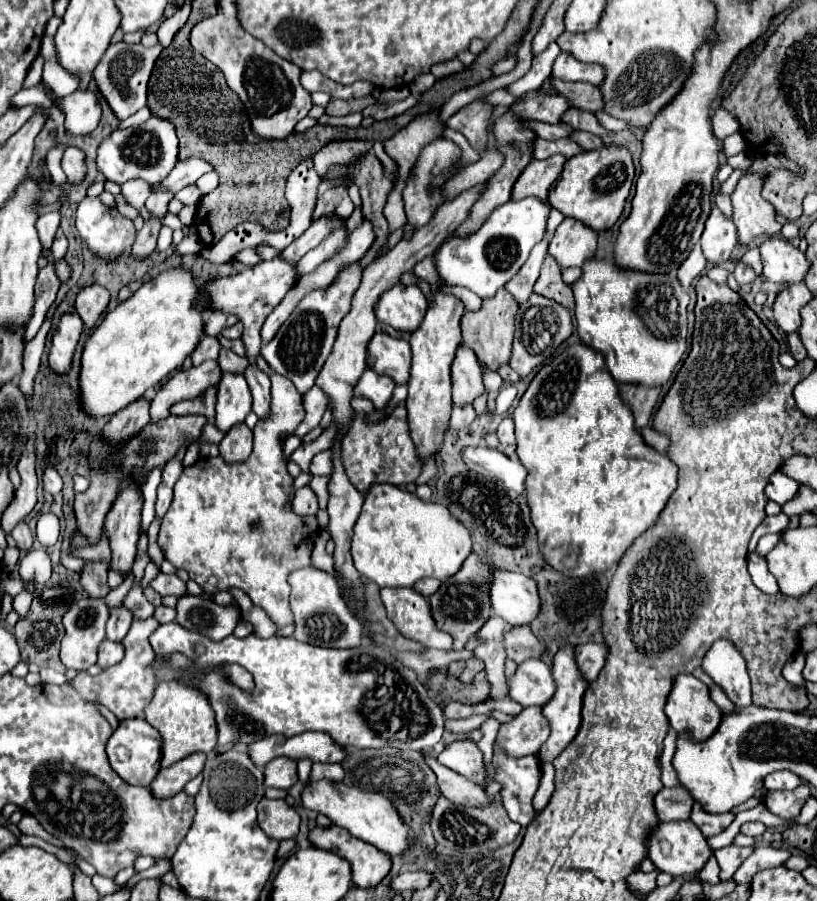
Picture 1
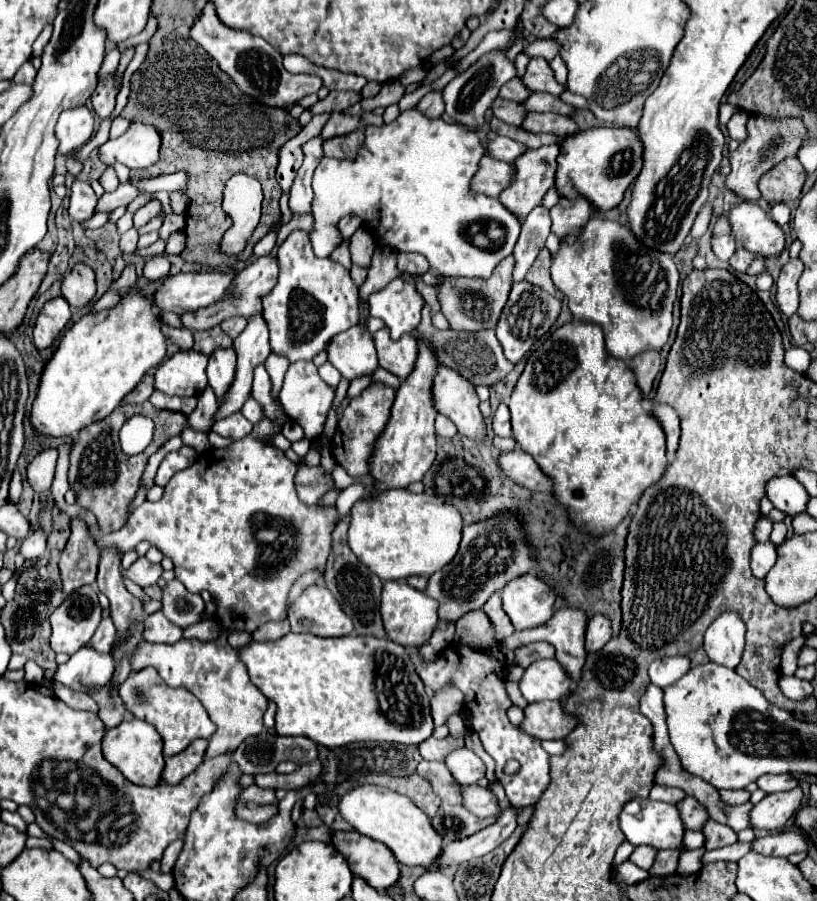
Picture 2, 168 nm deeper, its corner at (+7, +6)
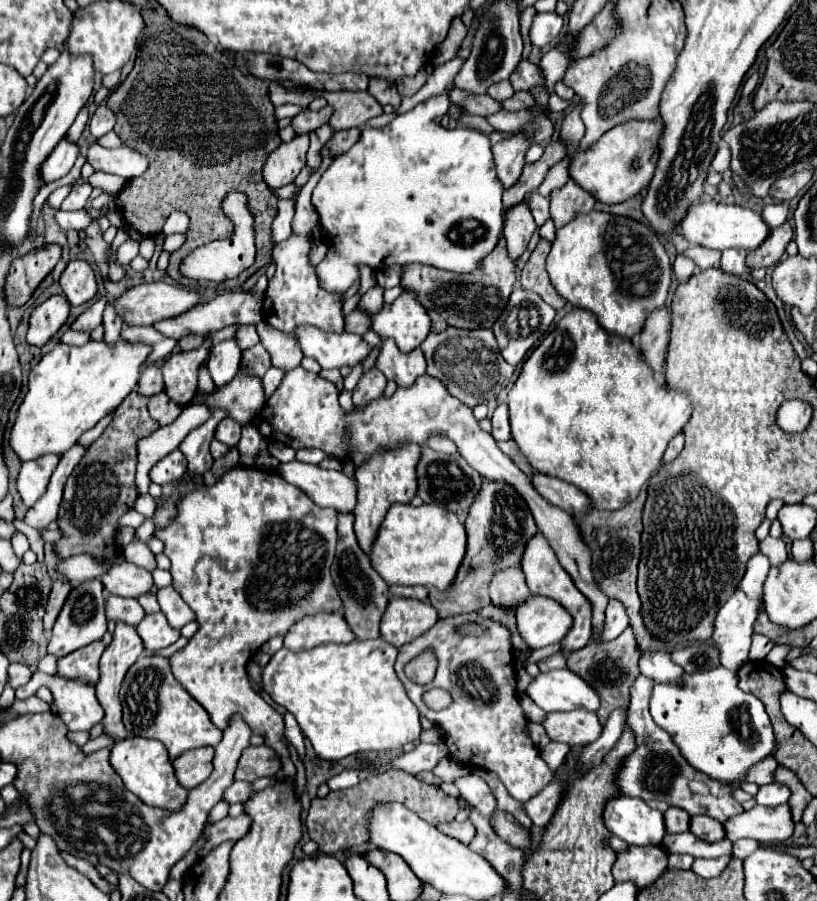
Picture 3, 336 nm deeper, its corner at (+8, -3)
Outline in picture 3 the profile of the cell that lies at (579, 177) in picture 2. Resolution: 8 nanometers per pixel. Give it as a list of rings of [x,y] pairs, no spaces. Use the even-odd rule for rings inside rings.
[[[658,120],[624,122],[614,126],[602,134],[594,146],[580,150],[574,156],[570,162],[570,178],[604,204],[620,204],[630,200],[650,184],[650,178],[656,170],[658,130],[662,130],[662,126],[658,126]]]

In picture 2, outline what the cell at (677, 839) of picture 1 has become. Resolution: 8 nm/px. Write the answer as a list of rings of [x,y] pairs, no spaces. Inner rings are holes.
[[[631,799],[625,803],[621,815],[619,815],[621,831],[625,833],[625,839],[633,845],[651,845],[655,849],[683,849],[683,821],[679,817],[679,811],[675,805],[651,801],[651,799]]]

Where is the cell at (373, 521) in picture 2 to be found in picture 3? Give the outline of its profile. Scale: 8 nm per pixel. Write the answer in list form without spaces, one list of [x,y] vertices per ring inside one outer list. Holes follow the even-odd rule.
[[[394,504],[390,506],[378,536],[370,548],[370,564],[388,584],[422,584],[436,586],[444,590],[454,580],[458,562],[466,552],[466,530],[456,514],[442,510],[440,506],[412,506],[412,504]]]

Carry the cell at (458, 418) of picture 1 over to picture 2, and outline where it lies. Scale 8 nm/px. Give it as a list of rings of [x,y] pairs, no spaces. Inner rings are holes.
[[[437,415],[435,429],[437,429],[437,435],[439,437],[455,437],[457,435],[455,425],[451,425],[451,421],[447,417],[443,417],[443,415]]]

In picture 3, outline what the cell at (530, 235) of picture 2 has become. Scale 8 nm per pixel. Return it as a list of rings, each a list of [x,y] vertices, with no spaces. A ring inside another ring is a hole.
[[[538,192],[530,194],[526,200],[530,200],[530,208],[532,208],[532,214],[534,214],[534,218],[536,218],[536,228],[542,228],[542,224],[550,218],[550,214],[548,214],[550,200],[544,198],[544,196],[540,196]]]

